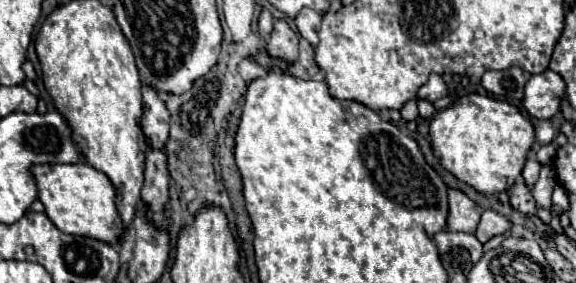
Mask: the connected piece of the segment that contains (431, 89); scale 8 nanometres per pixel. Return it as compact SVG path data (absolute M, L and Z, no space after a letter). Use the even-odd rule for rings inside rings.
M431 74L429 82L425 86L421 86L417 98L423 98L423 100L429 100L429 102L435 102L443 96L449 94L449 86L445 84L445 80L439 76L439 74Z

